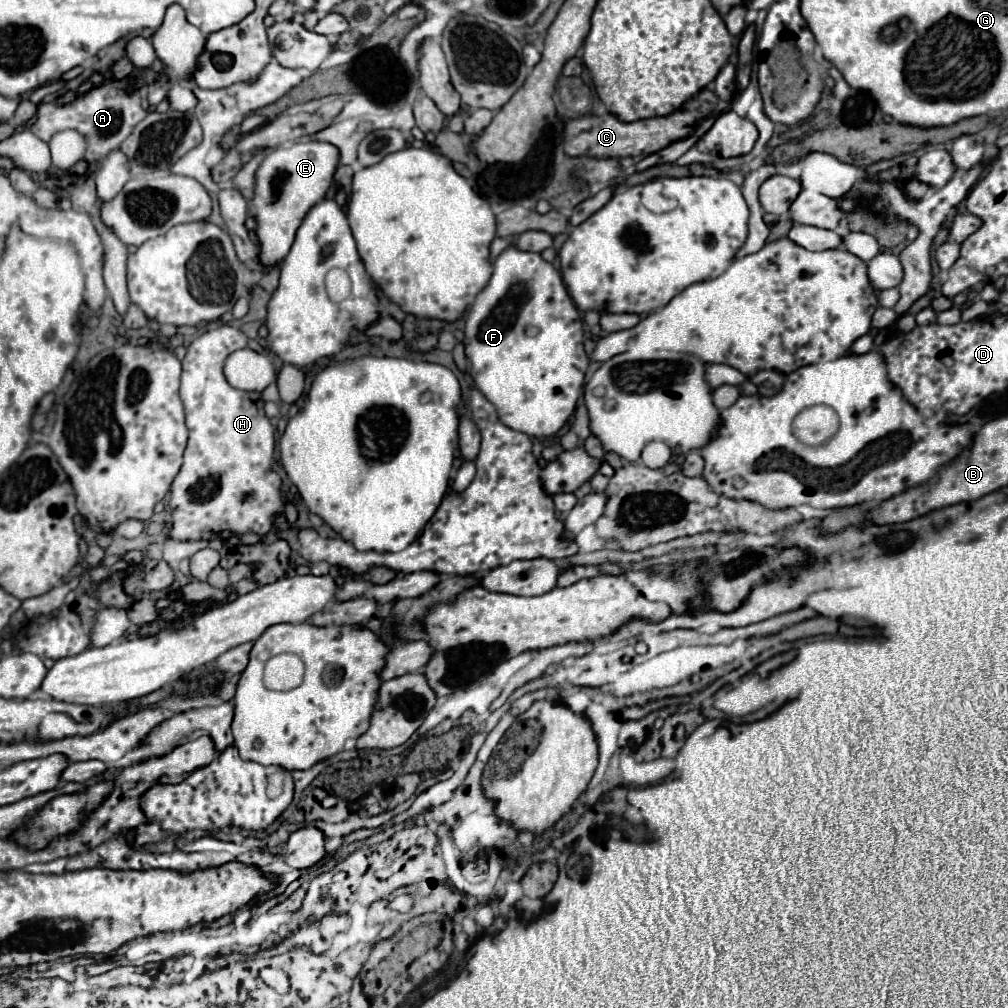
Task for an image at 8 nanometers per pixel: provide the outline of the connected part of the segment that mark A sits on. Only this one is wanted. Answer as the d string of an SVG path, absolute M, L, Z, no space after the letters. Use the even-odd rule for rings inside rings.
M109 82L101 88L95 88L93 92L85 94L85 96L77 98L73 104L59 106L55 102L47 102L47 104L39 106L37 122L31 126L31 132L37 138L41 138L43 142L49 142L55 132L73 128L73 130L81 132L87 140L87 152L85 152L87 162L97 164L97 160L101 160L101 156L105 156L105 152L109 152L109 148L117 148L145 116L147 116L147 110L141 106L139 92L125 94L123 82Z

